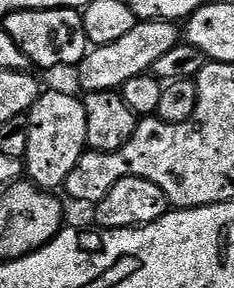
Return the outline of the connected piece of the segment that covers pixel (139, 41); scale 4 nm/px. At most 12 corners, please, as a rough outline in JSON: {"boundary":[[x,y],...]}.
{"boundary":[[138,21],[92,48],[75,74],[82,92],[120,90],[182,42],[176,22]]}

